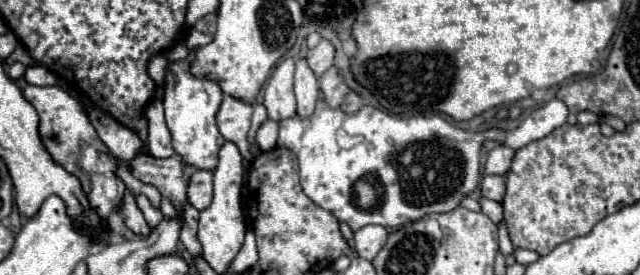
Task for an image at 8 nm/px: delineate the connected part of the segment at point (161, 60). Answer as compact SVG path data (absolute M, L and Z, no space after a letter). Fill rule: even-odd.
M161 55L151 57L151 61L147 63L147 73L149 73L149 77L151 77L157 85L163 83L163 73L165 73L167 63L169 63L169 61L167 61L165 57L161 57Z

